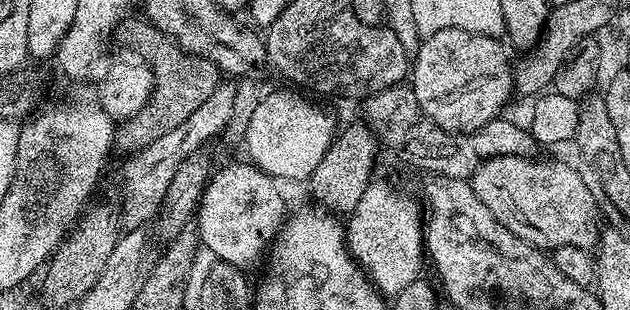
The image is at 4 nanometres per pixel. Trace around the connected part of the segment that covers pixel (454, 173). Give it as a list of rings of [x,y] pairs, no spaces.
[[[403,84],[386,91],[378,91],[374,96],[367,98],[363,105],[363,120],[376,134],[381,146],[389,145],[406,164],[417,165],[418,168],[432,173],[428,175],[435,175],[440,179],[468,181],[474,175],[474,171],[482,167],[484,161],[502,155],[531,157],[538,149],[535,138],[523,124],[515,125],[512,121],[504,121],[505,119],[486,123],[486,127],[476,129],[473,133],[446,131],[438,127],[438,123],[434,123],[434,119],[430,119],[426,111],[422,111],[411,88]]]

